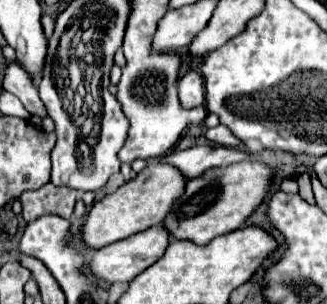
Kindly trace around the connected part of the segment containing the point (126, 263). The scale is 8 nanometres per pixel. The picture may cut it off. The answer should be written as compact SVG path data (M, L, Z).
M162 223L158 227L150 227L138 235L130 235L122 241L116 241L112 245L106 245L102 249L96 251L90 267L92 273L98 279L104 279L108 283L118 283L118 281L132 281L138 273L142 273L144 269L148 269L152 263L156 263L160 257L164 257L164 249L170 243L170 233L166 233L166 229L162 229Z

